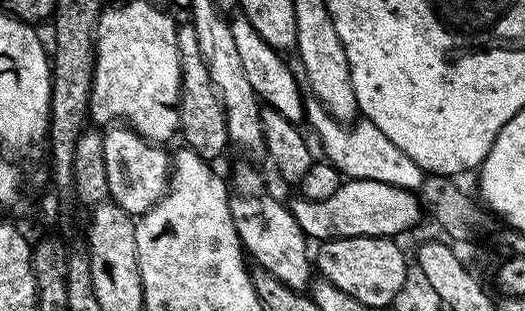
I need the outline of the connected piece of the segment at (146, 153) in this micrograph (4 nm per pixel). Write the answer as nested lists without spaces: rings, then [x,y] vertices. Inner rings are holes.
[[[120,124],[104,134],[106,156],[106,184],[108,198],[117,202],[126,213],[139,216],[145,214],[158,199],[168,193],[170,177],[170,154],[163,145],[153,144],[140,138],[127,126]]]

